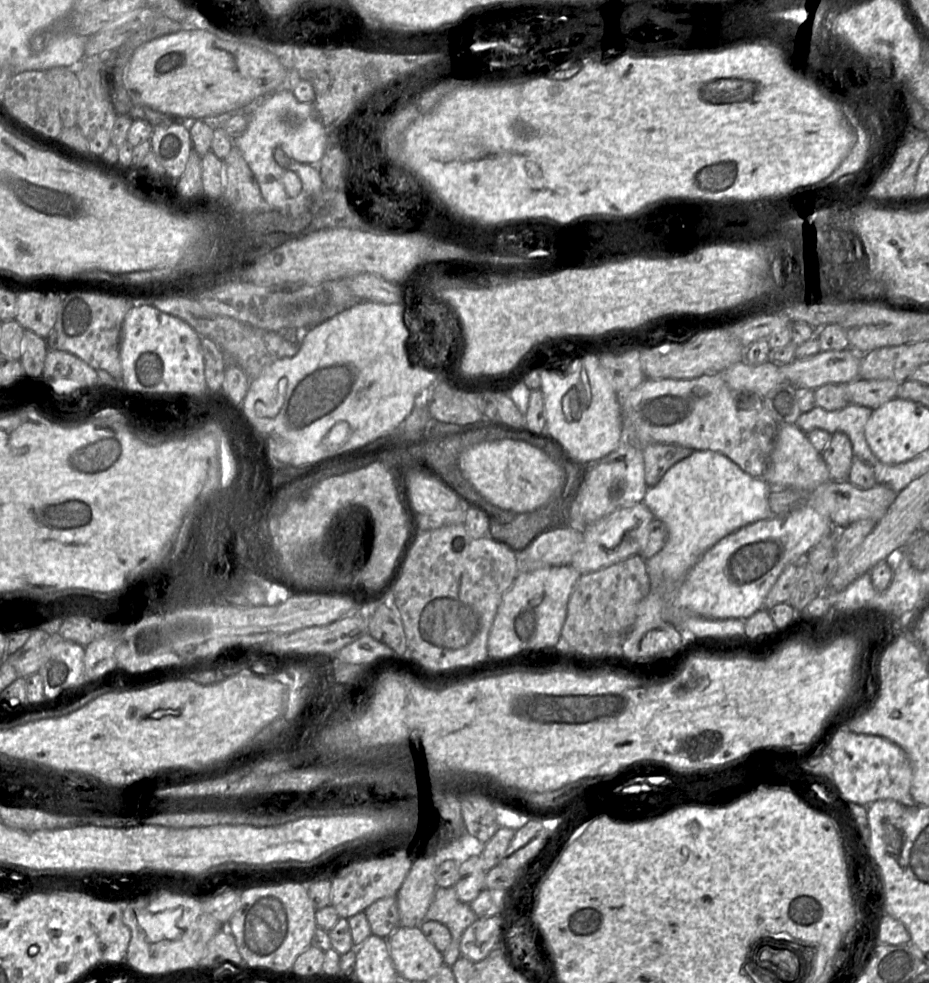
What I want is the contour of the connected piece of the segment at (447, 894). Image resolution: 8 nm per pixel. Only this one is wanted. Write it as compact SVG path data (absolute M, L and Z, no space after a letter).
M437 887L424 921L437 921L445 925L451 933L451 943L442 953L444 965L452 967L460 958L461 937L477 920L470 903L463 903L458 899L455 887Z

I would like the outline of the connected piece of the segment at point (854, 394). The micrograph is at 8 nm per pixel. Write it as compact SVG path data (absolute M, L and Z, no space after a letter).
M857 378L845 385L849 403L872 410L896 397L900 383L893 380L866 380Z

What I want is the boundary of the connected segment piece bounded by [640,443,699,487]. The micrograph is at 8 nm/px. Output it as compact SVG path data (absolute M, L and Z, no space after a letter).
M669 443L647 444L645 446L640 447L642 450L644 460L644 477L646 485L648 487L655 486L661 480L666 471L674 464L688 457L694 451L699 451L678 444L669 444Z

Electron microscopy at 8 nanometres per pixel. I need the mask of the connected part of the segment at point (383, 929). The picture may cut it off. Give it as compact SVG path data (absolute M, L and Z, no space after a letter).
M397 897L377 900L364 911L372 935L387 939L399 928Z

